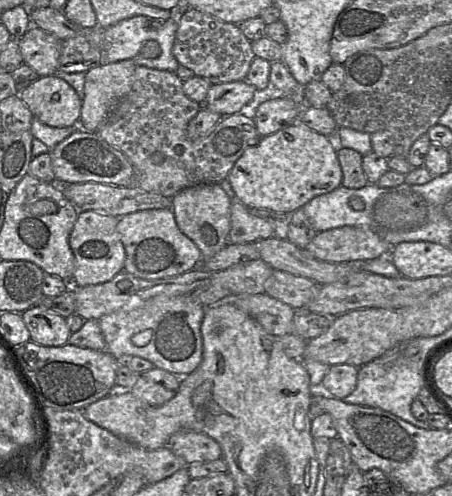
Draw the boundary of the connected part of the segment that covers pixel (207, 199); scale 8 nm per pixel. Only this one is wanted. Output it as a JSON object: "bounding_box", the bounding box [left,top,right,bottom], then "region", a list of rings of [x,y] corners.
{"bounding_box":[171,183,232,260],"region":[[[218,183],[187,187],[171,198],[171,209],[177,226],[199,248],[202,260],[211,258],[229,244],[231,204],[232,200]]]}

